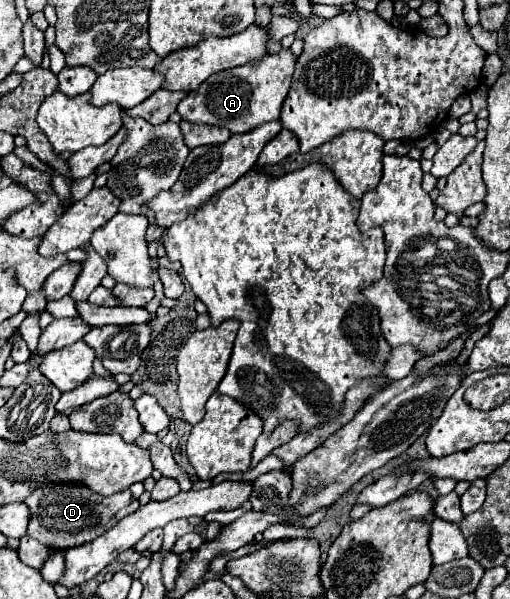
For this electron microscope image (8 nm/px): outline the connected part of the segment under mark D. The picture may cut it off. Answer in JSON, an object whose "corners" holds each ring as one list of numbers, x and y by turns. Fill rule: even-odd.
{"corners":[[68,483,56,485,50,491,34,491,24,503,32,511,28,537,34,537,40,543,46,543,56,549,78,547,82,543,94,541,96,537,112,529,120,519,124,519,126,515,134,513,140,507,138,499,134,499,130,491,120,491,120,493,114,493,112,497,102,497,102,495,94,495,90,489,82,485,68,485],[54,541,70,541,70,545,54,543]]}

